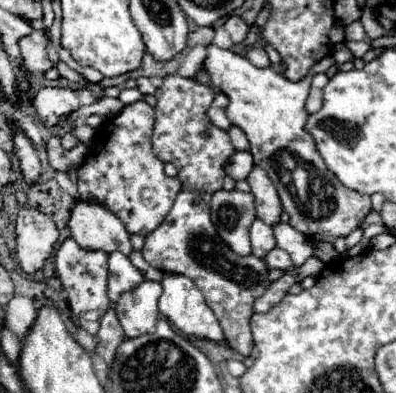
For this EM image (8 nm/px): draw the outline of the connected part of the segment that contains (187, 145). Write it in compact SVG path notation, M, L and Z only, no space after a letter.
M174 73L174 75L166 75L164 83L156 89L156 107L154 107L156 109L156 123L154 123L154 133L152 133L152 147L154 147L156 157L164 163L176 165L178 179L184 187L190 187L196 191L206 191L206 193L216 193L218 189L222 189L222 181L226 177L224 165L230 159L230 155L234 153L234 147L230 145L228 133L214 127L206 117L206 109L210 107L214 97L216 97L216 93L212 87L200 85L194 79L186 79L178 73Z

